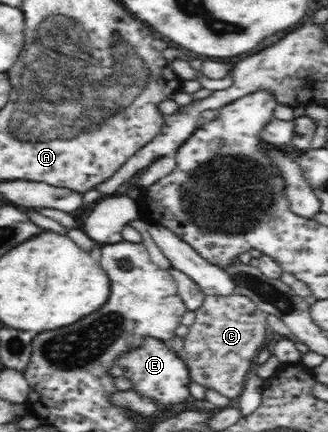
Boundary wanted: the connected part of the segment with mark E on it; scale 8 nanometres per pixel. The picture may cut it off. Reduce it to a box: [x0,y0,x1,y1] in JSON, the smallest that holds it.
[117,337,191,407]

